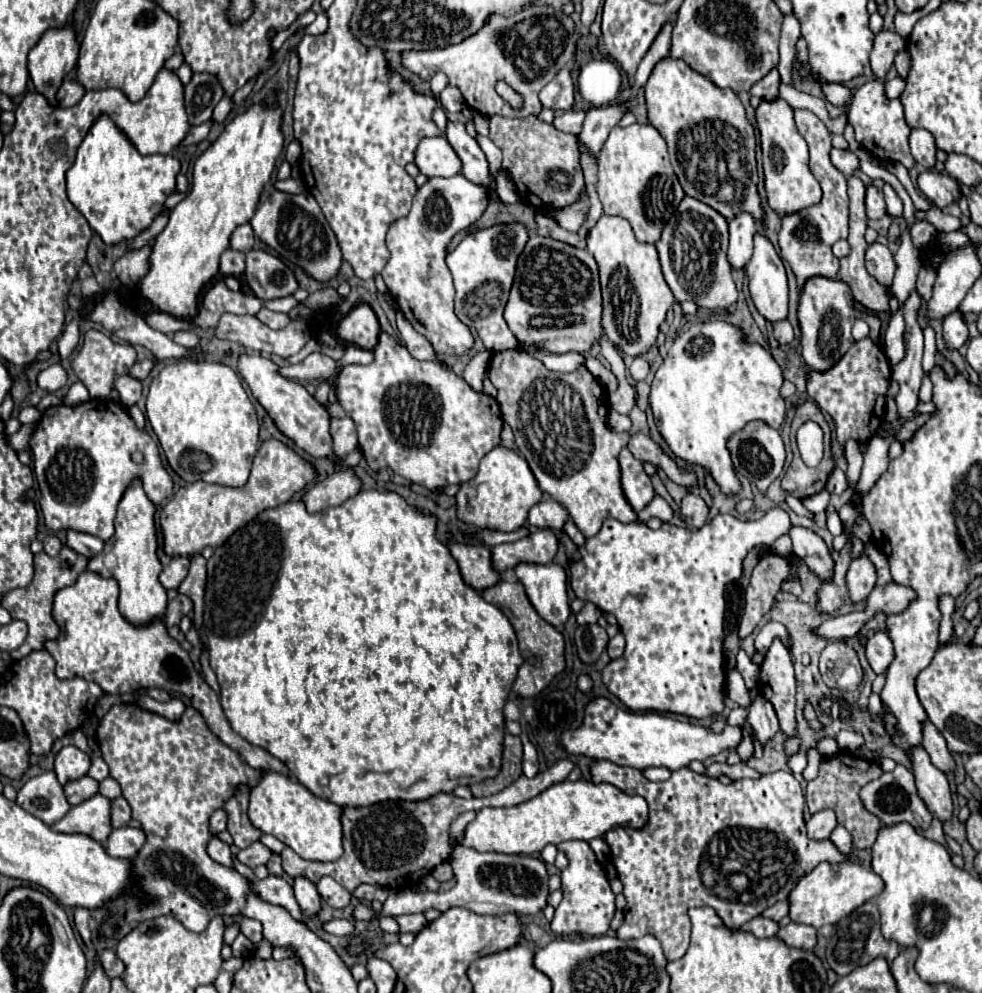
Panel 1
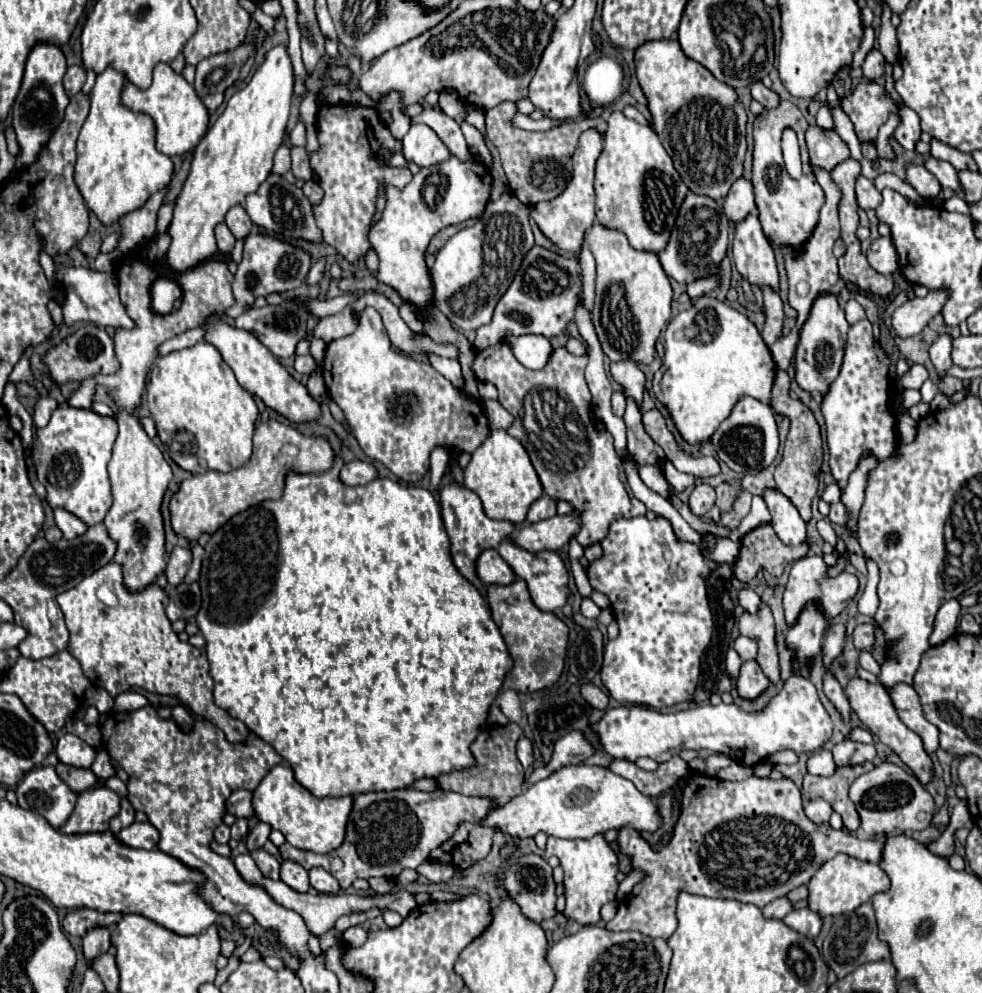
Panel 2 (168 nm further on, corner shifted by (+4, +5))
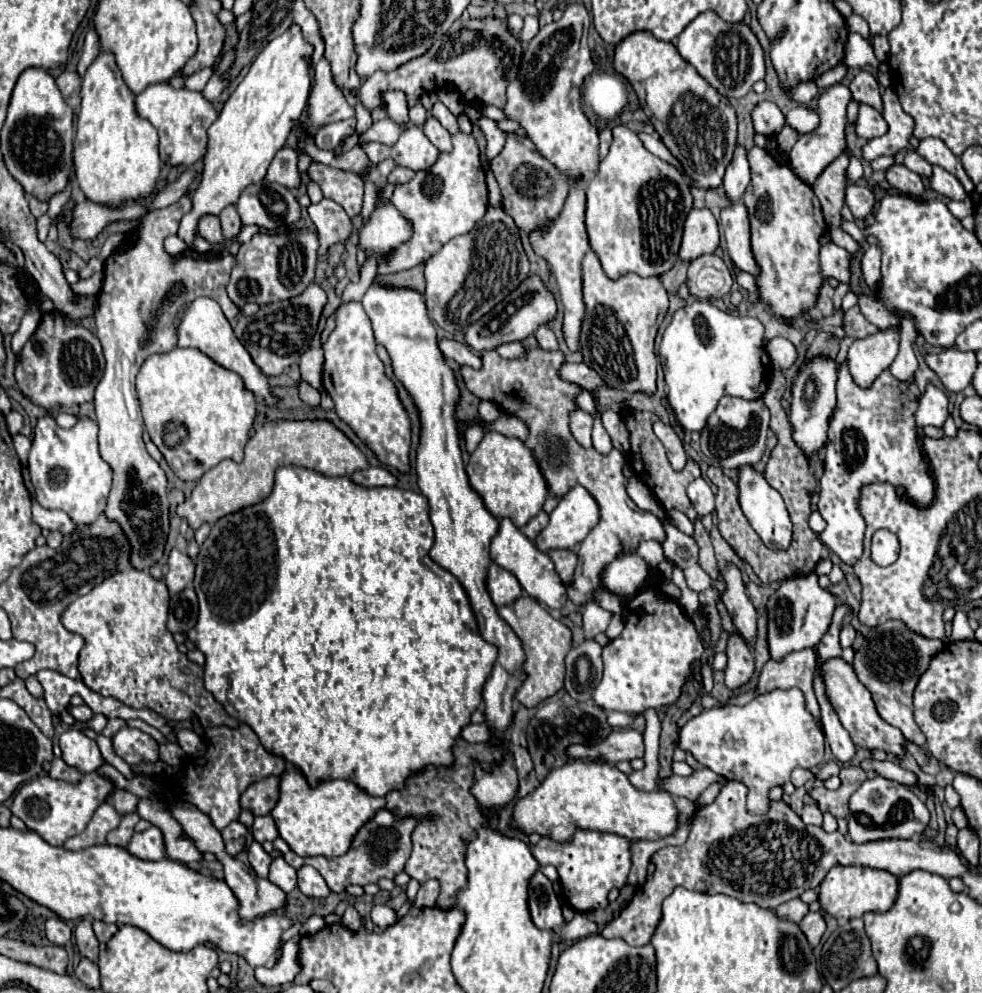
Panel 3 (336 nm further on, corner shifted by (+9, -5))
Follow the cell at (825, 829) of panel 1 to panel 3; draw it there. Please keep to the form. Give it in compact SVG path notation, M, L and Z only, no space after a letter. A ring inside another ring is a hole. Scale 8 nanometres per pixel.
M809 804L809 806L805 806L803 812L801 812L801 820L803 820L805 824L821 826L821 824L823 824L823 814L821 814L821 810L817 808L817 804Z

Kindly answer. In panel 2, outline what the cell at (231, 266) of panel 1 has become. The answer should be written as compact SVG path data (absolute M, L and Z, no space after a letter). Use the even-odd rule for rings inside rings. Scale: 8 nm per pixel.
M220 222L216 228L214 228L214 234L216 234L216 242L218 242L218 250L222 254L230 254L232 248L234 248L234 234L228 230L228 226L224 222Z

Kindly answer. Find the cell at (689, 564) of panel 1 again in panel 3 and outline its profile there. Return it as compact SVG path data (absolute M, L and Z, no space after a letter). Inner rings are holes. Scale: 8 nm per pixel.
M655 572L653 578L647 580L647 584L639 590L637 596L633 596L623 612L625 618L625 628L621 632L619 638L611 640L605 648L603 648L603 664L605 664L605 672L603 678L599 682L599 686L593 692L593 700L595 704L599 704L605 712L611 710L619 710L619 712L627 712L627 714L643 714L649 708L667 708L671 704L677 702L677 698L681 696L681 690L685 686L685 682L691 676L691 664L695 658L701 658L703 654L703 642L699 638L699 632L693 624L693 620L683 612L683 608L679 606L677 600L661 596L659 594L659 586L663 584L663 578Z

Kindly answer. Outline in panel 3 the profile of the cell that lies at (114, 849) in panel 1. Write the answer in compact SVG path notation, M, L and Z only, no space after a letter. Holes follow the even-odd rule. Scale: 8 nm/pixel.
M151 826L145 832L137 832L133 834L127 850L141 860L163 860L165 858L163 832L157 826Z

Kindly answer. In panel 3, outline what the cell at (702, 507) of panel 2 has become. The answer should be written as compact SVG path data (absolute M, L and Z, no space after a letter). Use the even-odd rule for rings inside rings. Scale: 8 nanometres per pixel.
M697 478L697 480L693 480L689 484L687 496L689 496L689 500L695 506L695 510L697 510L699 516L705 516L705 514L713 512L713 508L715 508L715 496L711 492L711 486L703 478Z

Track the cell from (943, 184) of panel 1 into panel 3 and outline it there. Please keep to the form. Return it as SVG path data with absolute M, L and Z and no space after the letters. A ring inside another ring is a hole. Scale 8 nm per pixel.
M893 164L887 170L887 180L893 188L897 188L903 194L911 194L911 196L921 196L925 192L925 184L921 180L919 174L911 172L909 168L901 166L901 164Z

